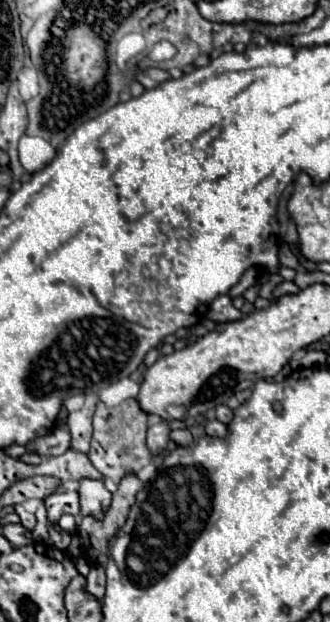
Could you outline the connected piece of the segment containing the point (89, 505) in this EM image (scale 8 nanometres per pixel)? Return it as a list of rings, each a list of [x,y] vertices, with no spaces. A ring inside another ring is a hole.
[[[81,479],[79,481],[79,495],[81,495],[81,517],[103,517],[105,509],[109,509],[111,493],[107,493],[103,481],[95,479]]]

